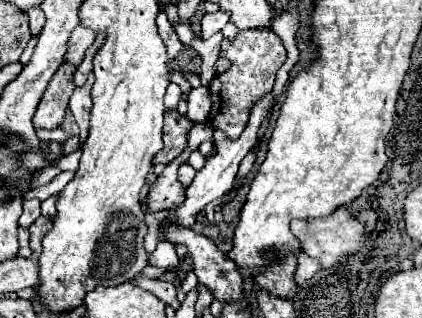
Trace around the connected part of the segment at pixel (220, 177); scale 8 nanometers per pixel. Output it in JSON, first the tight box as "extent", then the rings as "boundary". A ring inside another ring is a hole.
{"extent":[162,93,276,231],"boundary":[[[266,93],[266,95],[264,95],[264,97],[262,97],[262,99],[260,99],[254,107],[252,107],[250,121],[248,121],[248,125],[246,125],[244,133],[242,133],[240,137],[236,137],[236,139],[230,139],[230,137],[228,137],[228,135],[224,135],[222,131],[214,129],[212,141],[214,141],[214,145],[216,145],[216,151],[214,151],[214,155],[210,157],[210,161],[206,163],[206,167],[204,167],[202,171],[198,171],[198,173],[196,173],[196,177],[194,177],[192,185],[184,191],[184,195],[186,195],[184,203],[182,203],[178,209],[174,209],[174,211],[166,217],[166,221],[162,223],[164,231],[166,231],[170,225],[192,227],[192,225],[196,223],[196,215],[198,215],[198,213],[202,213],[202,211],[206,209],[206,205],[208,205],[208,203],[212,203],[214,199],[220,199],[222,195],[226,195],[226,193],[232,189],[234,177],[236,177],[236,173],[238,173],[238,165],[240,165],[240,161],[246,157],[246,153],[254,147],[254,143],[258,141],[258,129],[260,129],[262,121],[266,119],[266,115],[270,113],[270,109],[274,107],[274,103],[276,103],[274,93]]]}

